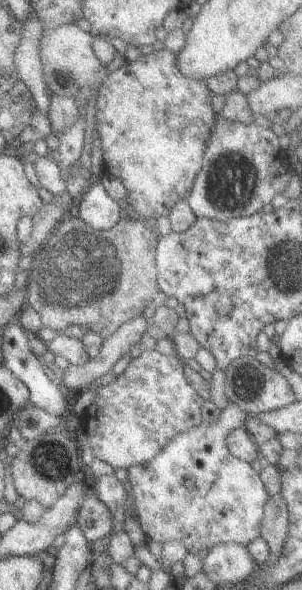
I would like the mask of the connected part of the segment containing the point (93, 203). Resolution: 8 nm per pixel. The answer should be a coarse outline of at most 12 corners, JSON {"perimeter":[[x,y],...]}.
{"perimeter":[[99,180],[83,192],[77,216],[98,231],[125,213]]}

